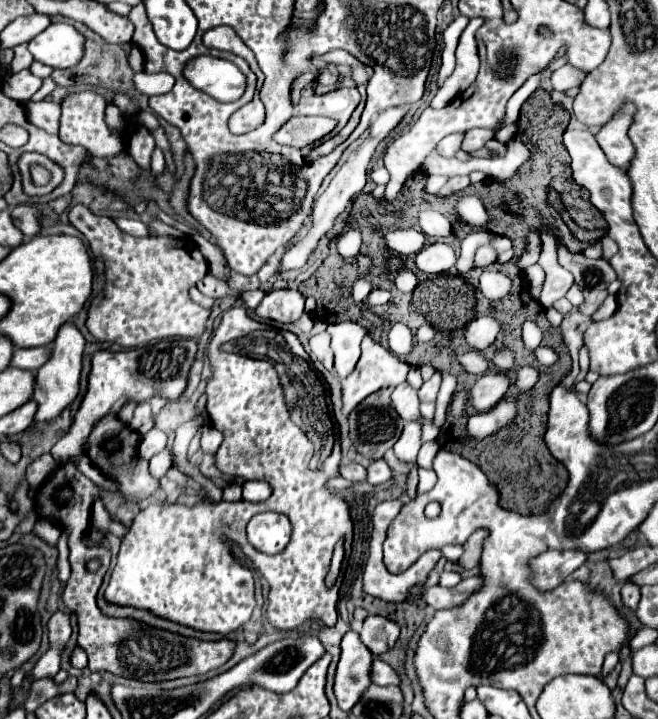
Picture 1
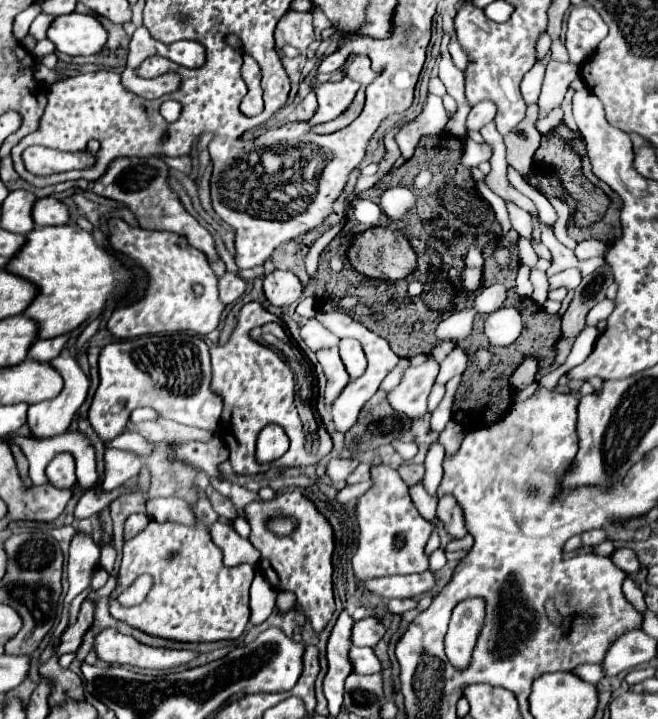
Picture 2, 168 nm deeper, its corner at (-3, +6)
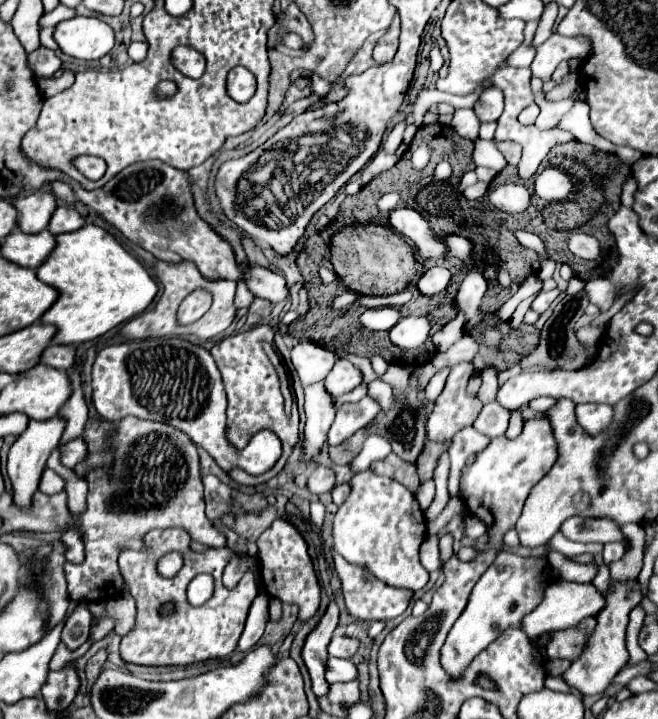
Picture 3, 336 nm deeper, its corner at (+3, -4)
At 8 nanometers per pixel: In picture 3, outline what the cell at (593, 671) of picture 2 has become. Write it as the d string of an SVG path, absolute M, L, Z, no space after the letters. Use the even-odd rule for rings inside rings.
M549 676L545 680L545 688L549 690L559 690L559 692L573 692L575 694L575 688L571 688L563 676Z

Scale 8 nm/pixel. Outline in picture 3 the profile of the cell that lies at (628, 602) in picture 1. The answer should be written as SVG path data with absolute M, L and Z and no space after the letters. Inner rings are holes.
M611 542L611 544L603 546L603 562L605 562L605 566L609 566L611 562L623 558L623 554L625 554L625 546L621 542Z

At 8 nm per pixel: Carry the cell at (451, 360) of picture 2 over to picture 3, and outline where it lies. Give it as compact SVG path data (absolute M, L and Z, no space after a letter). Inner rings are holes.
M463 336L463 338L461 338L455 346L451 346L447 352L437 354L437 356L431 360L431 364L435 366L437 372L443 370L443 368L453 368L453 366L457 366L457 364L461 364L461 362L471 362L473 356L477 354L477 350L479 350L477 340L473 340L471 336Z

